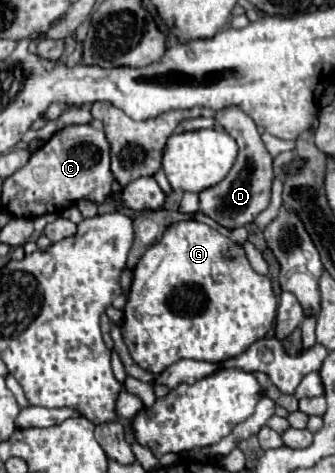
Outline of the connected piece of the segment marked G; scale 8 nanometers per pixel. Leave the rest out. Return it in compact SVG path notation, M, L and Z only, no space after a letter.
M186 220L172 224L162 240L152 244L140 258L124 308L122 336L136 364L160 374L184 358L224 362L242 354L250 344L268 334L276 318L276 308L278 302L270 280L252 270L242 246L208 224Z

